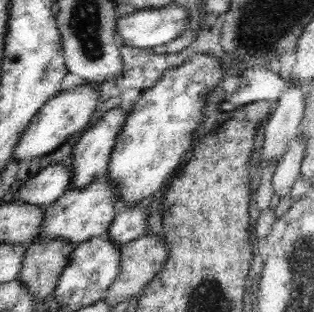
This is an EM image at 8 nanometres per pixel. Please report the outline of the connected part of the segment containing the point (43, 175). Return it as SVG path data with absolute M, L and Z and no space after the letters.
M71 162L49 164L29 177L19 188L19 200L43 208L53 204L66 190L73 178Z

